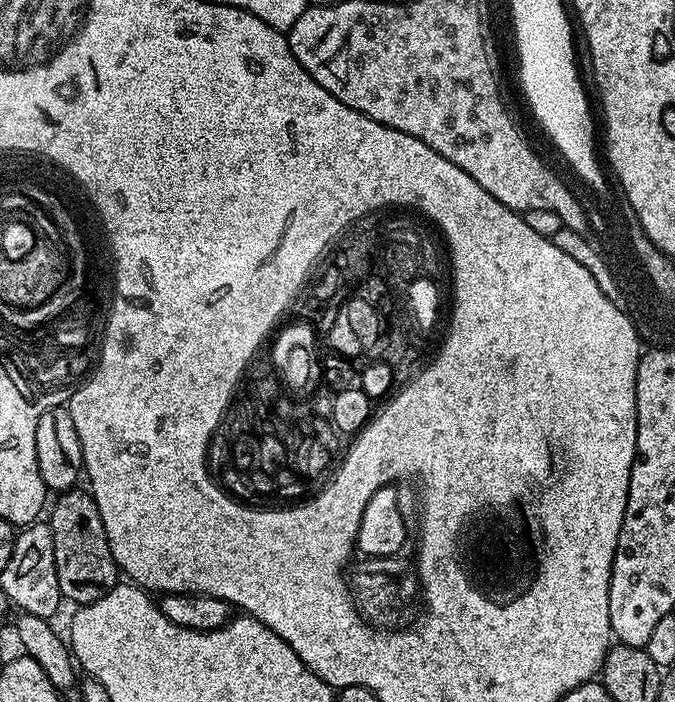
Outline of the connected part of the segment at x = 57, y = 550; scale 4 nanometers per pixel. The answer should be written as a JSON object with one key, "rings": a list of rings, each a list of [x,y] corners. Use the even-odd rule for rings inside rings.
{"rings":[[[74,487],[59,493],[56,501],[50,504],[52,517],[46,520],[54,534],[54,562],[58,570],[60,595],[65,601],[73,600],[76,606],[102,598],[102,594],[118,583],[118,569],[114,554],[110,554],[108,531],[102,524],[102,514],[98,514],[91,491],[80,491],[79,487]]]}

